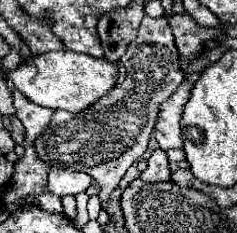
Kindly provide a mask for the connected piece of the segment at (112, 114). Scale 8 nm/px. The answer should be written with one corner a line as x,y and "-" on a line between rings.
143,17
135,41
121,57
121,63
127,69
125,81
79,115
55,111
49,127
33,143
41,161
51,167
63,167
91,175
101,185
101,207
107,211
111,193
119,187
125,171
147,151
159,105
171,97
183,81
177,57
179,53
175,49
167,19

